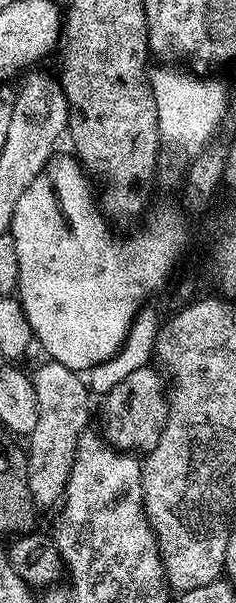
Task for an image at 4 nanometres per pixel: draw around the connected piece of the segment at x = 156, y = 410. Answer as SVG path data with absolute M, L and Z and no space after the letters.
M147 367L131 372L109 393L103 394L102 401L104 406L100 409L98 429L112 448L121 451L141 449L141 454L146 455L158 443L168 418L166 381L159 368Z

